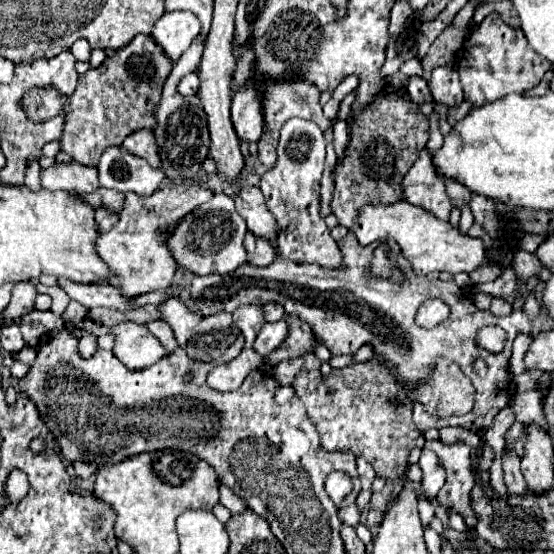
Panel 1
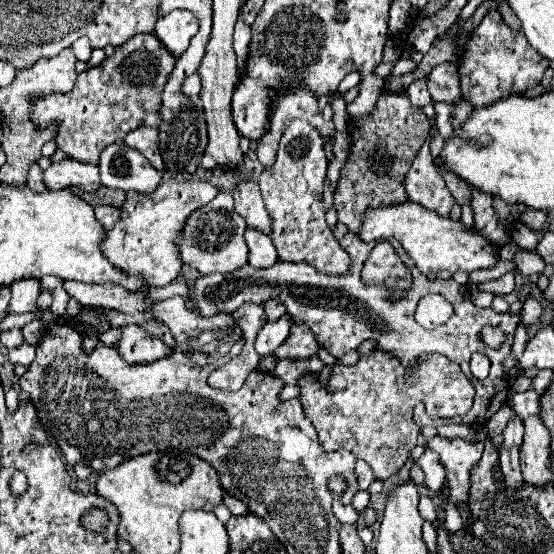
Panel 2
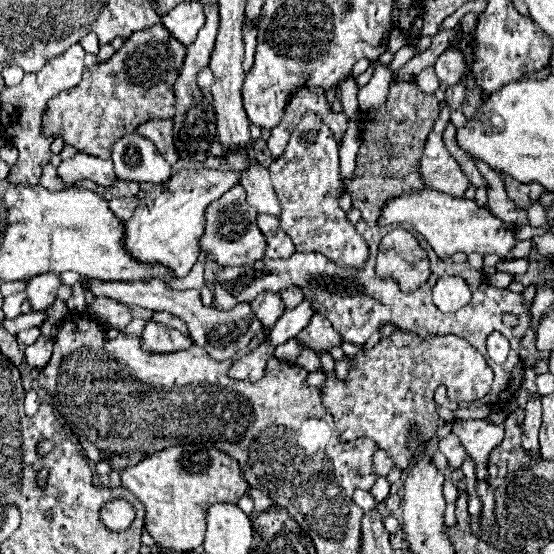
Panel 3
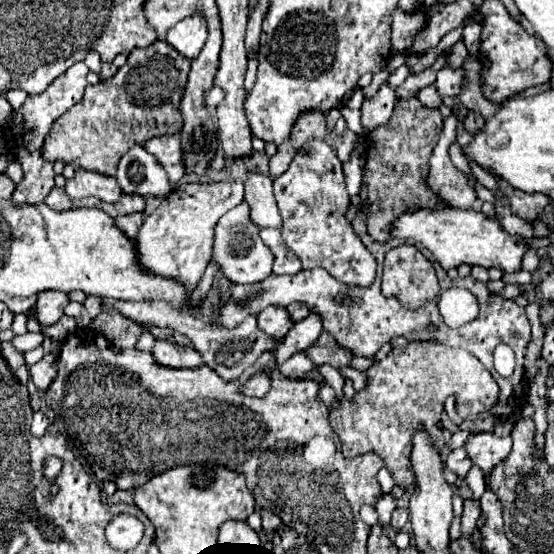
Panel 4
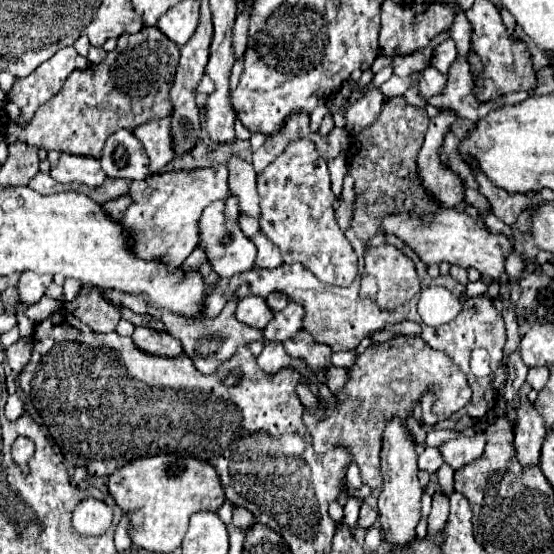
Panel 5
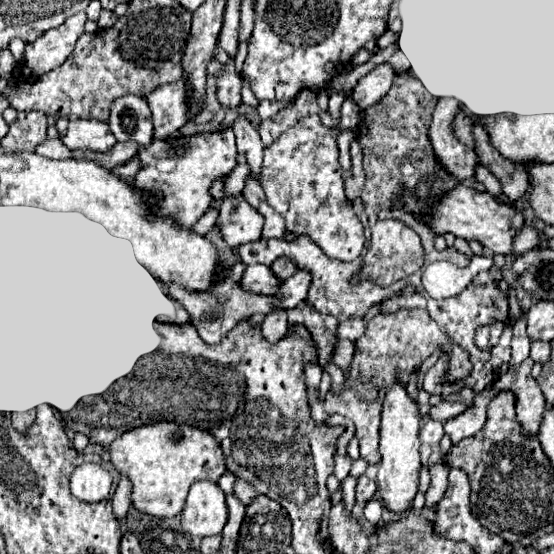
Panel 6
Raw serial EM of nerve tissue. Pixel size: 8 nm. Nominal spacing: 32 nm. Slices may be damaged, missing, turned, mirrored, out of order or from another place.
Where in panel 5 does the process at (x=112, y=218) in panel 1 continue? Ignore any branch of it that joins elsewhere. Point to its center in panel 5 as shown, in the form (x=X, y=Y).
(x=118, y=207)

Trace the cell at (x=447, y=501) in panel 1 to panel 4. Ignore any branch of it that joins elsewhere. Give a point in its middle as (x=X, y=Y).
(x=486, y=449)

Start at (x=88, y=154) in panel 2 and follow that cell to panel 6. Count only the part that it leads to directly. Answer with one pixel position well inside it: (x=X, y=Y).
(x=144, y=50)

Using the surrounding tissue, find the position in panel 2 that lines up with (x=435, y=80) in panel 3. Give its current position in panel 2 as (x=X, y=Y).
(x=426, y=95)

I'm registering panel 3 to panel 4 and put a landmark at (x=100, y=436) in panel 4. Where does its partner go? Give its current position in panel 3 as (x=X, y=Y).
(x=93, y=417)

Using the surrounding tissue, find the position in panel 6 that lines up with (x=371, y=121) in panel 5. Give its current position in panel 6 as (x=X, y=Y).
(x=380, y=94)

